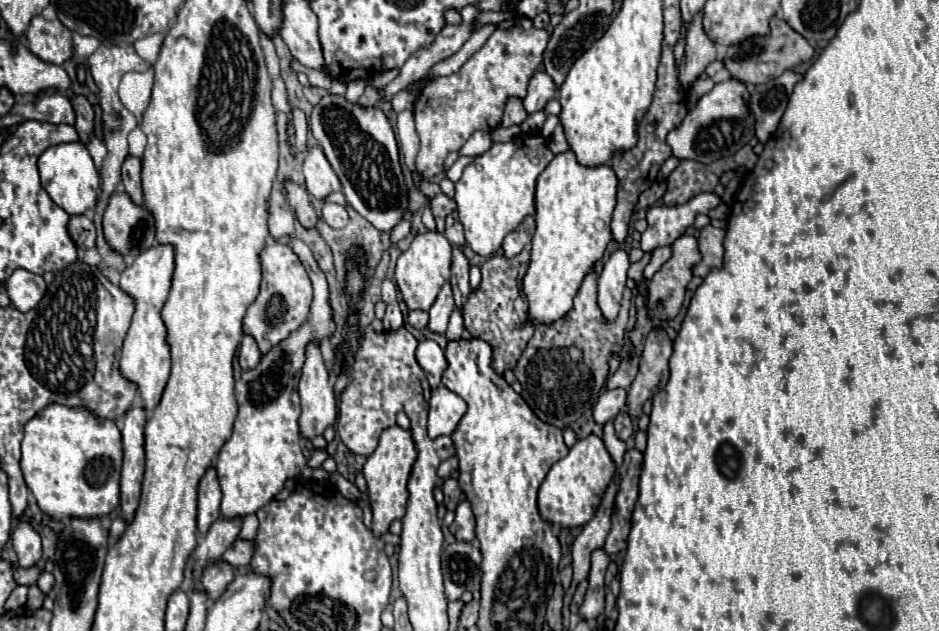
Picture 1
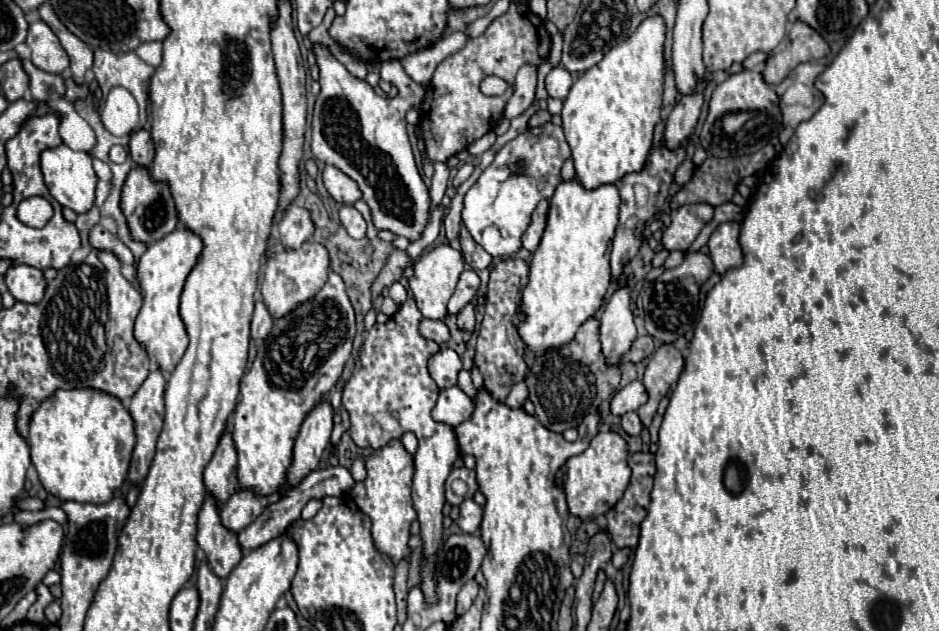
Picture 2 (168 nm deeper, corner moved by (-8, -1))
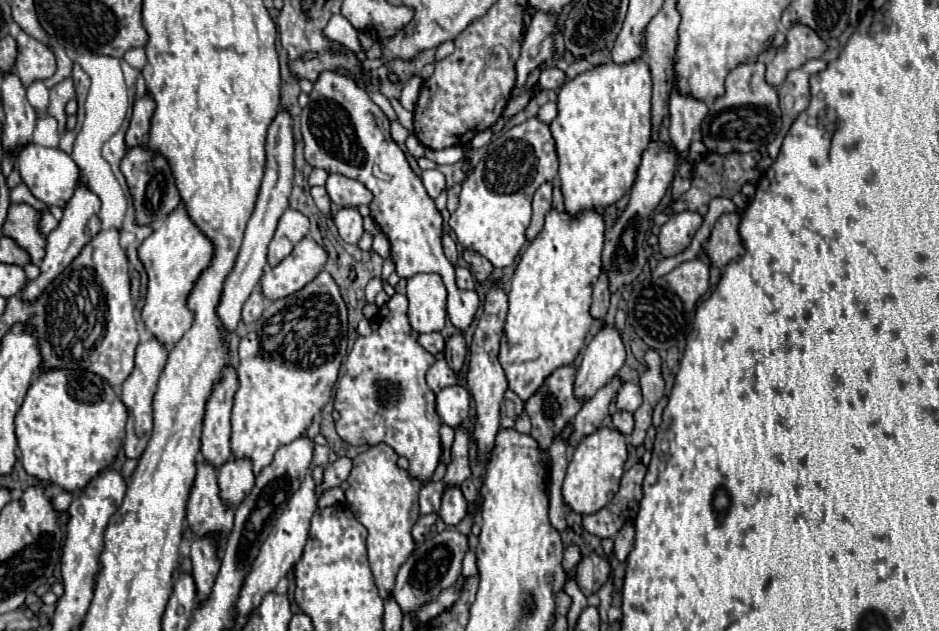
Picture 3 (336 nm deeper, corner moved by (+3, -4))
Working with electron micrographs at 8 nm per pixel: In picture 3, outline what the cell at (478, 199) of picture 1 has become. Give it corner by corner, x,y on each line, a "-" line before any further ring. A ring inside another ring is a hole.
537,118
525,120
495,136
487,144
485,156
465,178
459,208
449,218
449,226
457,234
459,244
485,256
495,268
511,266
525,244
525,230
531,220
531,198
541,184
557,176
557,170
555,142
549,126

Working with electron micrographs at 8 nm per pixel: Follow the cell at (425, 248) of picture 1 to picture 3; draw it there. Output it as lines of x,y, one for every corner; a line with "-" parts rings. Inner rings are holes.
415,274
407,280
409,324
425,334
439,332
447,320
447,290
439,274

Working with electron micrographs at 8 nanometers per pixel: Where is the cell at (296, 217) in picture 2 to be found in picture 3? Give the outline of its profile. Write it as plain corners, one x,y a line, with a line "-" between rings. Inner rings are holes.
287,208
279,218
275,236
269,244
269,254
267,254
269,266
275,266
283,258
287,258
293,246
307,236
307,230
309,230
309,218
293,208

